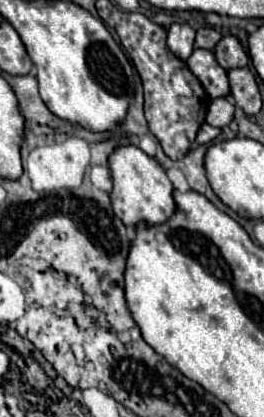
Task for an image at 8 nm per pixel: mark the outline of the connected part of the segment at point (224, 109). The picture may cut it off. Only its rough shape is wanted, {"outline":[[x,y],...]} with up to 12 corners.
{"outline":[[230,99],[210,103],[206,123],[226,127],[234,119]]}

